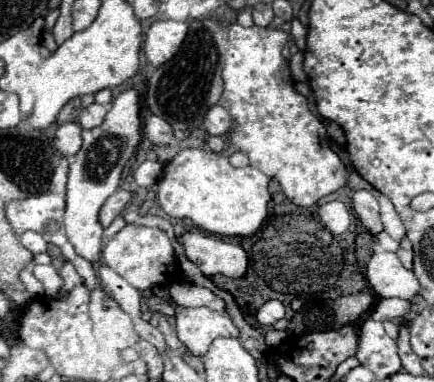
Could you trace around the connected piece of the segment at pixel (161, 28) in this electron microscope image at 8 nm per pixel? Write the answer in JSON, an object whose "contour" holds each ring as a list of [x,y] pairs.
{"contour":[[[155,21],[145,33],[143,51],[147,61],[153,67],[159,67],[169,61],[179,51],[185,35],[187,23],[183,21]]]}

